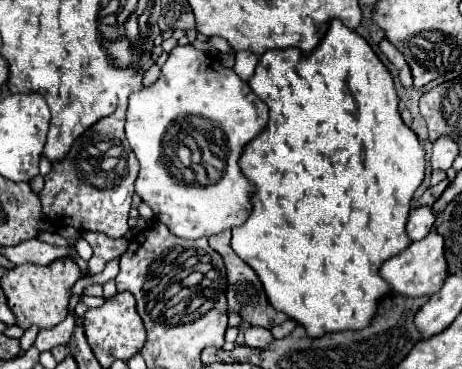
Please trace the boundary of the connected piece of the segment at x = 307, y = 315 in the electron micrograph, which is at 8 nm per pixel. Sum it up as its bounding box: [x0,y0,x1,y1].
[232,19,426,337]

